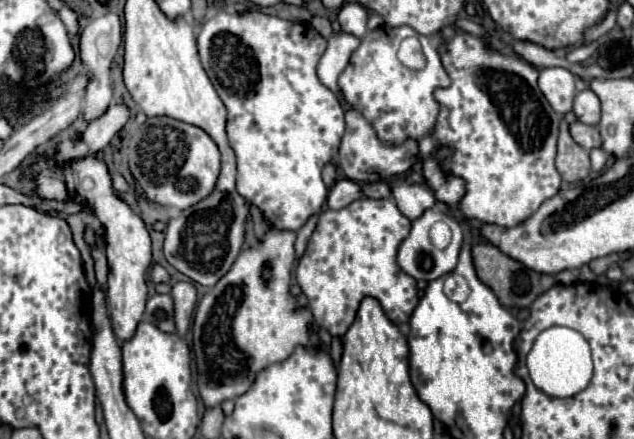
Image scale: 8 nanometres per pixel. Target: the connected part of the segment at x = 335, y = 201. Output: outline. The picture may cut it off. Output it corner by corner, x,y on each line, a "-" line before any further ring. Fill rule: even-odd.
341,179
329,189
327,205
329,209
343,209
359,197
361,197
361,187
357,187
357,183
353,183
351,179

